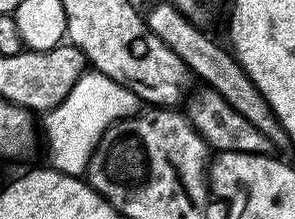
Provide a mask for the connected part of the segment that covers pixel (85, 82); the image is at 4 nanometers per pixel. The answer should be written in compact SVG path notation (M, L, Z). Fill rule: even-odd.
M95 70L84 71L78 78L78 82L74 82L70 94L66 94L66 98L62 98L62 102L58 102L58 106L54 106L48 112L43 113L42 140L43 143L44 140L48 143L47 163L51 167L57 168L59 172L64 172L67 176L83 177L87 173L90 158L94 154L98 142L106 134L108 127L120 120L125 120L127 116L133 115L137 108L136 95L129 88L114 82L114 78L110 78L101 72Z

